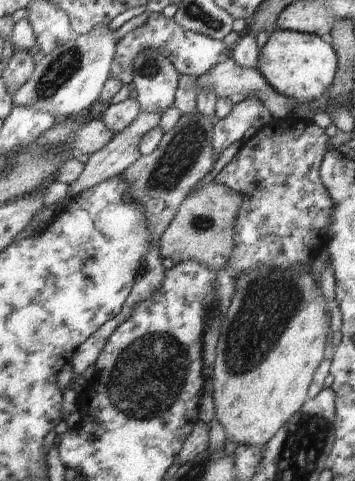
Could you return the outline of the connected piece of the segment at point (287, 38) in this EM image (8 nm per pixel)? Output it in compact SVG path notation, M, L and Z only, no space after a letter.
M273 30L263 48L259 50L257 70L279 94L289 96L295 102L315 102L333 84L337 70L337 54L333 52L331 44L325 44L321 40L321 36Z

